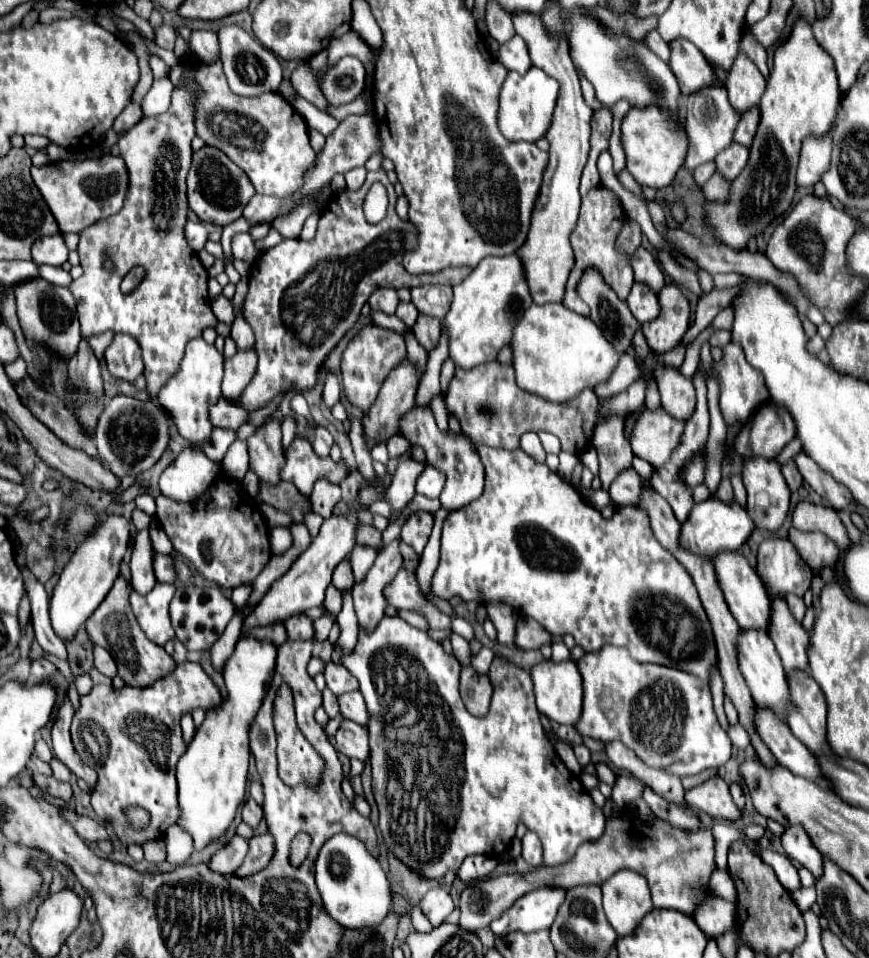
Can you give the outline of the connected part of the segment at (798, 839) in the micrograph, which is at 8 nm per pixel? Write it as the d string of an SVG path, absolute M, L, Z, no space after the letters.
M794 824L794 828L784 830L782 846L792 860L804 864L816 878L822 874L822 856L810 844L810 838L806 836L806 832L802 832L802 828L798 828L798 824Z

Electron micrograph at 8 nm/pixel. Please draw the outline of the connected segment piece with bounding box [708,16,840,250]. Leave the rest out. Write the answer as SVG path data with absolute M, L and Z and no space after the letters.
M800 16L794 20L790 36L774 48L774 66L760 100L760 126L750 146L748 166L734 178L726 204L708 204L708 222L716 228L722 242L734 250L742 250L750 236L758 236L772 220L790 210L796 192L794 176L802 140L810 134L824 134L830 128L838 102L840 88L834 60L830 60L830 54L814 40L808 18Z

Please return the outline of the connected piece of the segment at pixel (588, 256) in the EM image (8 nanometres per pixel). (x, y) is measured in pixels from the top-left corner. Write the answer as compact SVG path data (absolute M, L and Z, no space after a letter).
M594 186L588 196L582 200L582 208L580 208L580 218L578 218L578 224L576 228L572 230L572 236L570 236L570 242L572 242L572 248L574 248L574 268L570 272L570 280L566 284L566 296L562 300L562 304L570 310L574 310L576 314L588 314L588 306L576 296L576 282L580 280L580 274L586 266L598 266L602 270L602 276L608 280L608 284L614 288L614 292L624 300L634 284L634 278L632 278L632 268L628 262L622 260L622 256L614 250L614 242L618 238L618 232L622 228L626 220L626 214L622 208L618 208L618 204L614 204L612 200L612 192L608 192L606 188L602 186Z

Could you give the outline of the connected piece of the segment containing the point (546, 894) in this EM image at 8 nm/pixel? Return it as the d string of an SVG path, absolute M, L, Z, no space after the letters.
M536 888L534 892L528 892L490 924L492 932L496 936L506 936L516 930L538 932L550 928L562 906L562 894L566 894L564 888Z

